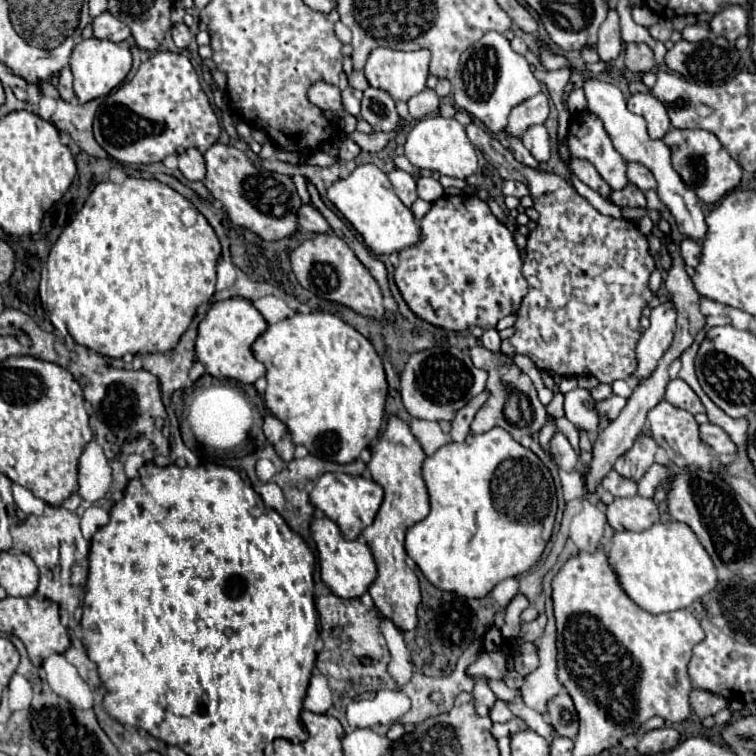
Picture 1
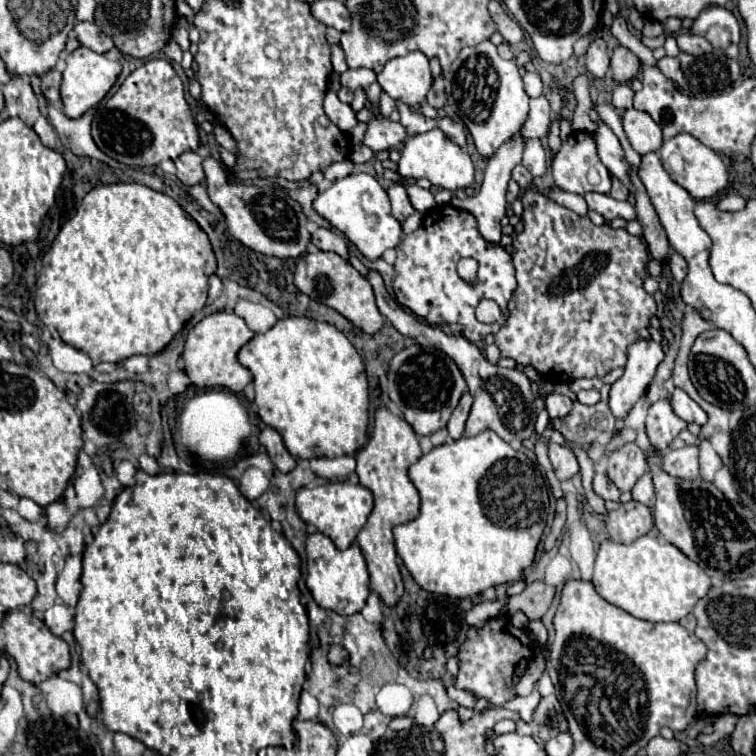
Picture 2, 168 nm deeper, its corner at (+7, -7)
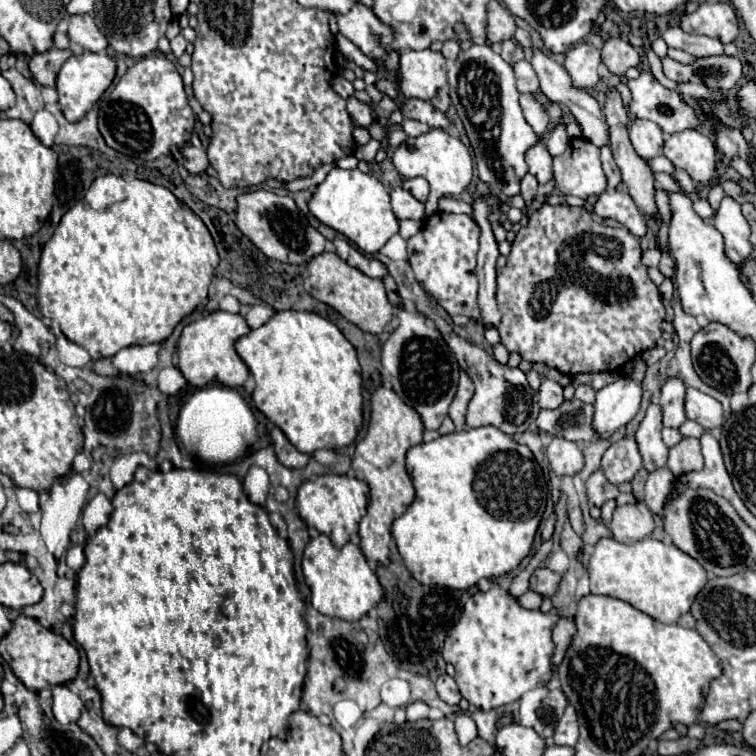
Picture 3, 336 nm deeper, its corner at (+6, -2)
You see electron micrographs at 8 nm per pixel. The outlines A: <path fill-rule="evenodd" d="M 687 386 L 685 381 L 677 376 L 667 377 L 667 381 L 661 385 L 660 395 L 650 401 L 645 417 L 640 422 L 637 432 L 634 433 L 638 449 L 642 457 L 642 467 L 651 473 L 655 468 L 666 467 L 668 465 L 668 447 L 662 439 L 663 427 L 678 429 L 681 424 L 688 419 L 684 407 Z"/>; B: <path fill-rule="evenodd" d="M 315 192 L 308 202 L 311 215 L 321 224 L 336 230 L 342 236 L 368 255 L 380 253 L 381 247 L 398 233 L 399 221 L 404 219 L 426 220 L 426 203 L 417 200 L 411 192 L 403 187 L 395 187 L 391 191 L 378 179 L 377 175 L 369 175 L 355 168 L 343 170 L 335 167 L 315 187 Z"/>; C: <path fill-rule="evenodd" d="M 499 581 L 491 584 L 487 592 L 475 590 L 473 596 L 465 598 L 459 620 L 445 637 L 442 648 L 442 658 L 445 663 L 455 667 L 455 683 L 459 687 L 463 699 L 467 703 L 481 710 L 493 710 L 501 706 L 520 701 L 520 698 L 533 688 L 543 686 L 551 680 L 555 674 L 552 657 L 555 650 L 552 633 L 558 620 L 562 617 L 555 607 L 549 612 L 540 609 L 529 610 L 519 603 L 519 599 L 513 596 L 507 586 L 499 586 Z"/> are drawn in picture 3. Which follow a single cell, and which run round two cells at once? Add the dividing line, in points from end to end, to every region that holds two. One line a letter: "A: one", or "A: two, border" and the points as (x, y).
A: two, border (657, 398), (662, 412), (661, 423), (664, 426)
B: two, border (390, 191), (390, 208), (399, 220)
C: one

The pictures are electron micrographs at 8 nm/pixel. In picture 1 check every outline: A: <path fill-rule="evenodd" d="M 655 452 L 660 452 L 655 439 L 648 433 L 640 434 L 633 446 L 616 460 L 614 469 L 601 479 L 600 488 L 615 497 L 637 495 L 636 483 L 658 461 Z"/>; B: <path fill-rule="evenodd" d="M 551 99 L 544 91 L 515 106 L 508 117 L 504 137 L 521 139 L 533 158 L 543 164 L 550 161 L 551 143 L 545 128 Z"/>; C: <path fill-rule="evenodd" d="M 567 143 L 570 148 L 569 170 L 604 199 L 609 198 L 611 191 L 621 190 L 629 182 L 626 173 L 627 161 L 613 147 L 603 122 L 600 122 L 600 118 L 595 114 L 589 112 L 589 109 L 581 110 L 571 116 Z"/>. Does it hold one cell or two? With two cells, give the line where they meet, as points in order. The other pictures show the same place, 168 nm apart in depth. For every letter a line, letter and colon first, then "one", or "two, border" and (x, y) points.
A: two, border (613, 469), (625, 477), (636, 482)
B: two, border (543, 125), (533, 124), (521, 138)
C: two, border (570, 158), (588, 161), (612, 190)

